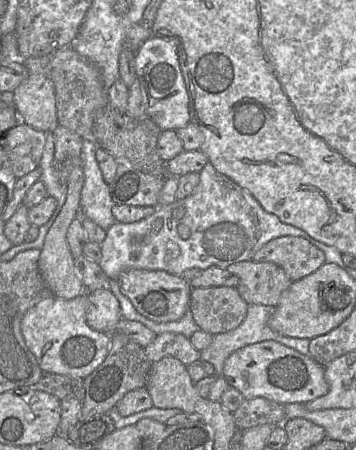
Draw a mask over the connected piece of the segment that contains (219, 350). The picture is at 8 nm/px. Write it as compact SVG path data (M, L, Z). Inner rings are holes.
M249 304L247 314L243 322L237 328L231 331L214 335L212 343L207 348L200 351L201 360L210 362L215 368L215 375L222 376L224 363L233 352L247 345L266 340L276 341L282 345L298 351L303 355L311 357L309 352L309 339L284 336L275 332L268 326L268 319L272 315L274 308L275 307L268 305Z

